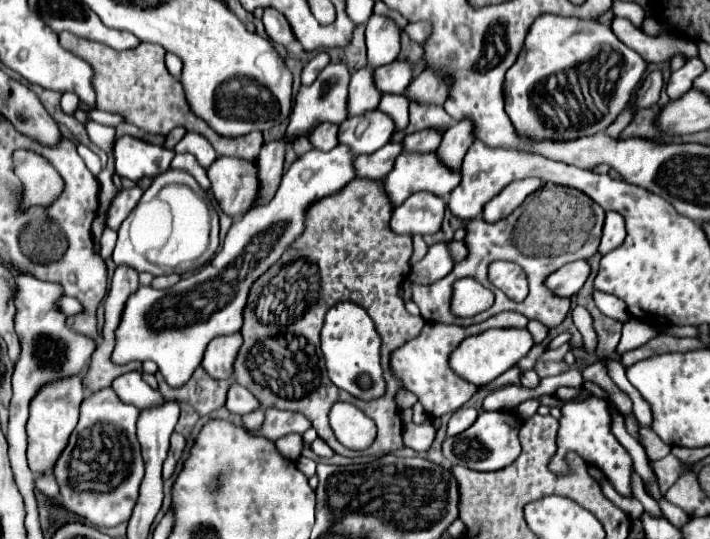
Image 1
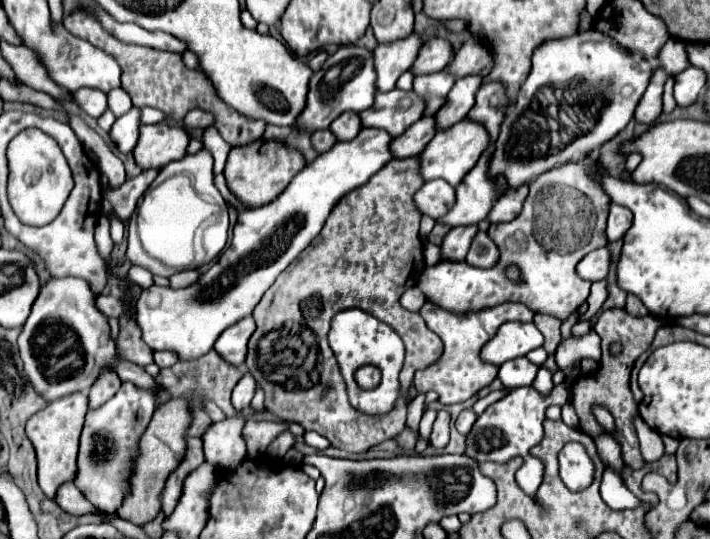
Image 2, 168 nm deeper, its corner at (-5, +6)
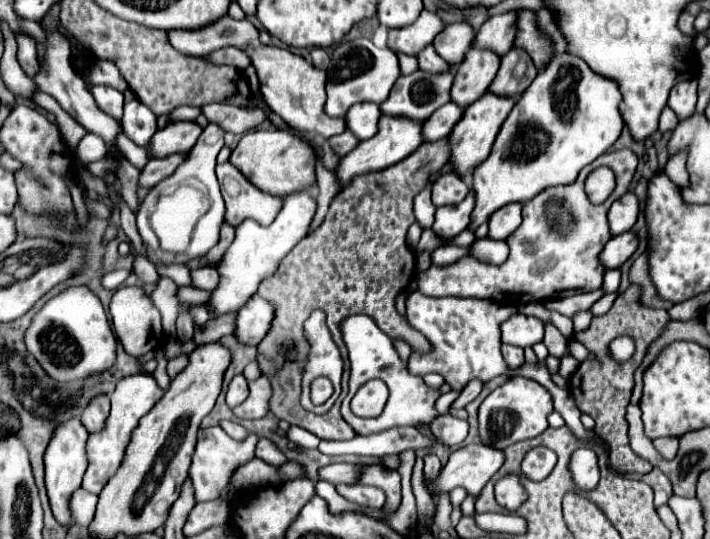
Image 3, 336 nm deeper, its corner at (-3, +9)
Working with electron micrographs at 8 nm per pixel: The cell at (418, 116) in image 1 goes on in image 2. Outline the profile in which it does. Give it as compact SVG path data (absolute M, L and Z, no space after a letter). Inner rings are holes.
M436 72L430 76L418 76L414 80L414 92L424 100L424 116L434 116L446 102L448 92L454 86L454 76L448 72Z

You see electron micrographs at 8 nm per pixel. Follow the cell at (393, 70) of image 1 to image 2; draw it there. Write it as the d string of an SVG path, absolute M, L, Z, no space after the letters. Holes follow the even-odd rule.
M432 38L420 48L418 58L410 66L410 72L414 76L440 72L446 68L446 62L450 60L452 60L452 46L442 38Z

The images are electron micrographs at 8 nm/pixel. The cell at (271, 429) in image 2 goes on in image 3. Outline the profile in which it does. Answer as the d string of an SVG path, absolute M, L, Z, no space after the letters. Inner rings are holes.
M208 427L208 429L198 431L198 443L196 443L196 449L192 455L192 467L190 467L190 479L192 479L196 503L212 501L220 497L224 485L230 483L234 471L246 465L250 459L254 459L256 441L258 441L256 435L248 435L248 439L242 443L234 441L222 431L222 427Z

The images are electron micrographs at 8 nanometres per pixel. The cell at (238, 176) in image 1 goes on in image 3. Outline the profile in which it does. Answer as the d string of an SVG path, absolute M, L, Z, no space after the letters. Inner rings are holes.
M250 131L246 133L238 147L230 155L232 165L236 165L256 187L278 193L278 195L290 195L294 191L304 191L316 183L316 153L314 149L292 137L286 131Z

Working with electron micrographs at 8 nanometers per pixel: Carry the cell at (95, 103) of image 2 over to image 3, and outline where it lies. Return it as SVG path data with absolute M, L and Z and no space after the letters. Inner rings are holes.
M94 85L90 89L96 97L96 103L100 105L100 109L104 109L104 113L122 119L122 105L124 105L124 95L112 87L106 85Z

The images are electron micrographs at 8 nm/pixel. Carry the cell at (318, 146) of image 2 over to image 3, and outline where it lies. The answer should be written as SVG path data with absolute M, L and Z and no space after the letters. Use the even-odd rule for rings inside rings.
M346 129L346 133L340 133L340 135L336 135L336 137L330 137L330 147L332 147L340 157L342 157L342 153L348 155L358 143L360 143L358 137L356 137L352 131L348 131L348 129Z

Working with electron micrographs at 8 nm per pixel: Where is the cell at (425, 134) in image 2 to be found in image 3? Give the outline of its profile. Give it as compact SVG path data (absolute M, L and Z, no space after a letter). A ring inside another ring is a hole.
M452 101L448 105L442 105L440 109L436 109L436 113L432 113L432 117L424 121L424 139L438 141L442 137L448 137L454 125L462 119L462 115L464 115L464 107Z

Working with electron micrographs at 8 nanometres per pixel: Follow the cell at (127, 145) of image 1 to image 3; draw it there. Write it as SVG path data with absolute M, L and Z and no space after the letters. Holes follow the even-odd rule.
M172 121L166 129L154 133L150 141L150 153L154 157L186 153L196 145L200 133L202 133L202 127L194 121Z

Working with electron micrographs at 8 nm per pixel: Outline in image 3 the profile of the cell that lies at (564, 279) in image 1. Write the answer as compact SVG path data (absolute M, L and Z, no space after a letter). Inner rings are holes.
M626 231L622 235L612 237L606 243L604 251L600 253L600 261L604 263L606 269L614 269L614 267L620 267L636 249L638 249L638 237L636 237L636 233Z

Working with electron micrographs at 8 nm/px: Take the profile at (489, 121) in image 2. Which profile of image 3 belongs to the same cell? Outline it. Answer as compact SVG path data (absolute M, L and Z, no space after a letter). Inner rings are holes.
M512 47L502 57L500 71L490 85L490 91L496 95L518 97L528 89L528 85L534 81L536 75L538 75L538 69L534 67L530 55L524 49Z

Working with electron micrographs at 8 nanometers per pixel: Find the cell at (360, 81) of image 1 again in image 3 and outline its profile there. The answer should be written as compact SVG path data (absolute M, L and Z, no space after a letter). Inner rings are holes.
M424 9L412 25L404 29L390 29L388 47L392 51L416 55L420 53L420 49L430 45L442 29L444 29L444 21L436 13Z

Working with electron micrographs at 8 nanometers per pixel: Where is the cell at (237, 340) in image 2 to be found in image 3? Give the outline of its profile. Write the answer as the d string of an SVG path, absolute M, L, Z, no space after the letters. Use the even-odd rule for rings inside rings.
M254 293L238 311L236 335L242 343L258 345L270 331L272 321L274 321L274 305L270 301L264 301L258 293Z

